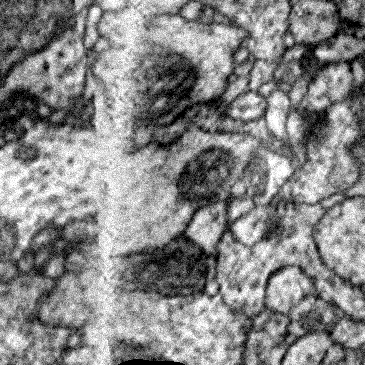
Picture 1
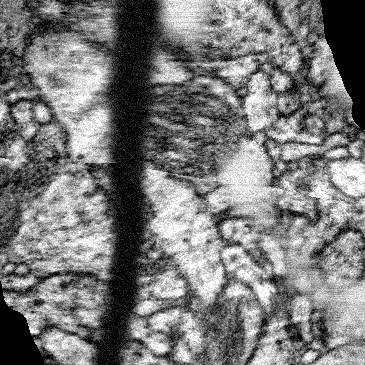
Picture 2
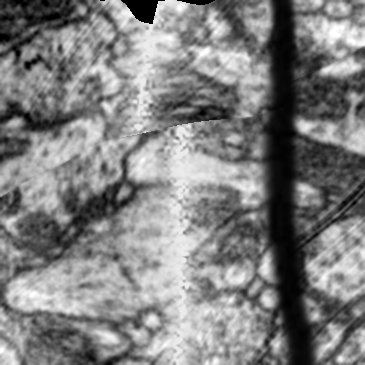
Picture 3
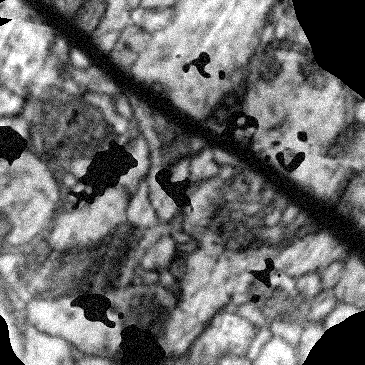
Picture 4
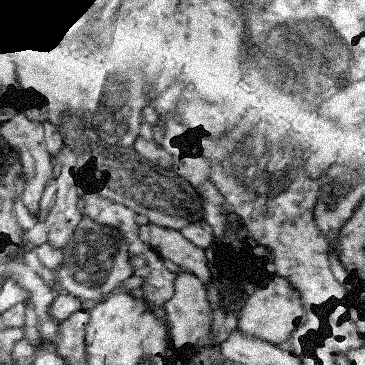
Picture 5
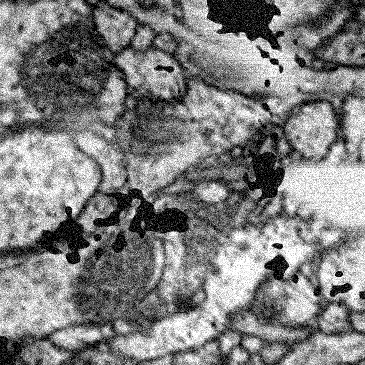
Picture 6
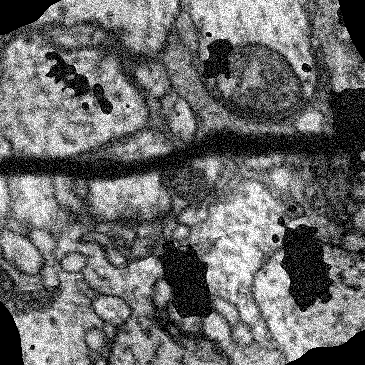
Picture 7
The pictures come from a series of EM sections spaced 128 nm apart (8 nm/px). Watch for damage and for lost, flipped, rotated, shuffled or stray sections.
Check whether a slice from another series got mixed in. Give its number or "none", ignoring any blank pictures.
7

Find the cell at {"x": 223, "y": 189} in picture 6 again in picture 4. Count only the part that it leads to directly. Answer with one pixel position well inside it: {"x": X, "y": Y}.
{"x": 141, "y": 213}

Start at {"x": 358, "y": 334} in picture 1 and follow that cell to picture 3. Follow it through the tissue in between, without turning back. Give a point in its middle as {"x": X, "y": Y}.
{"x": 361, "y": 340}

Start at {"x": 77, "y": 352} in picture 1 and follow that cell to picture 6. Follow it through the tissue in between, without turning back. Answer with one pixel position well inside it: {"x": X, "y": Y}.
{"x": 78, "y": 337}

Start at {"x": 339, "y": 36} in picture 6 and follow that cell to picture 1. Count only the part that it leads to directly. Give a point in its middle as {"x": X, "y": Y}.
{"x": 357, "y": 8}

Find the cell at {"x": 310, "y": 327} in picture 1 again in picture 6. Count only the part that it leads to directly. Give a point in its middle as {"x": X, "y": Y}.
{"x": 336, "y": 320}

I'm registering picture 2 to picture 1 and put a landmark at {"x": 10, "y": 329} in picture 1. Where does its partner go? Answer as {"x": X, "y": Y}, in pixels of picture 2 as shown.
{"x": 33, "y": 36}

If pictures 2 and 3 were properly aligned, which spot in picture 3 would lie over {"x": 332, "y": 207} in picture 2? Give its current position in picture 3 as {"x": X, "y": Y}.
{"x": 264, "y": 46}

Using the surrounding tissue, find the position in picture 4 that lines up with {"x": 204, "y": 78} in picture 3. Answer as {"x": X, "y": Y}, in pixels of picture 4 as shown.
{"x": 259, "y": 246}

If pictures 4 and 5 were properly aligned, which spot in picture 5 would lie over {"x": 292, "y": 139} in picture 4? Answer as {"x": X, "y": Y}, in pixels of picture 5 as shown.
{"x": 200, "y": 0}

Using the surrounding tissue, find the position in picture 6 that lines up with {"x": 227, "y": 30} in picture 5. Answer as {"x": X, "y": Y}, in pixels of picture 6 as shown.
{"x": 43, "y": 133}

